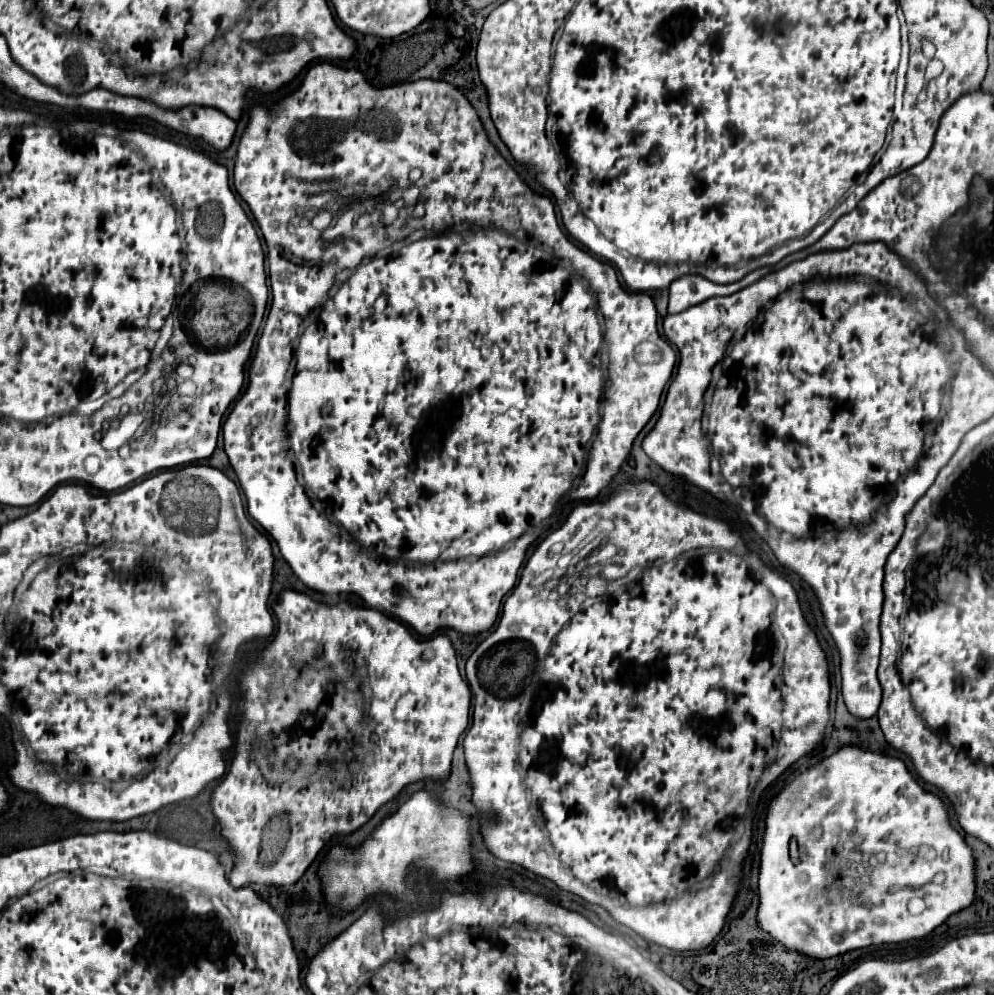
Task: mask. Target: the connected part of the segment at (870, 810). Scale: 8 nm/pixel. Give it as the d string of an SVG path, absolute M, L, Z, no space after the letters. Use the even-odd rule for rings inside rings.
M845 745L845 747L837 749L837 753L833 753L831 757L827 757L821 763L803 771L795 781L787 783L769 801L765 833L763 833L763 847L761 847L761 861L759 861L759 907L757 907L755 921L757 921L757 929L771 935L785 951L803 953L813 959L829 959L829 957L843 955L847 951L855 951L855 949L863 949L863 947L871 947L871 945L923 939L933 929L943 925L947 921L947 917L967 909L973 903L975 877L977 877L975 857L973 857L967 841L951 825L949 809L941 801L941 797L925 791L901 759L893 759L893 757L887 757L877 751L867 753L865 749L859 749L857 745ZM913 897L921 897L925 903L925 909L917 915L913 915L909 911L909 901Z

